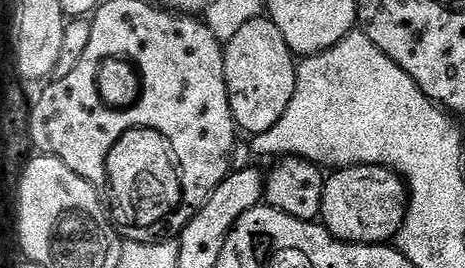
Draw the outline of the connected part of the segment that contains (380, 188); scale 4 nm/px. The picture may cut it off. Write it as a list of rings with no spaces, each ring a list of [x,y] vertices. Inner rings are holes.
[[[343,167],[333,172],[324,185],[320,222],[343,243],[386,245],[397,236],[406,220],[406,180],[387,167]]]

